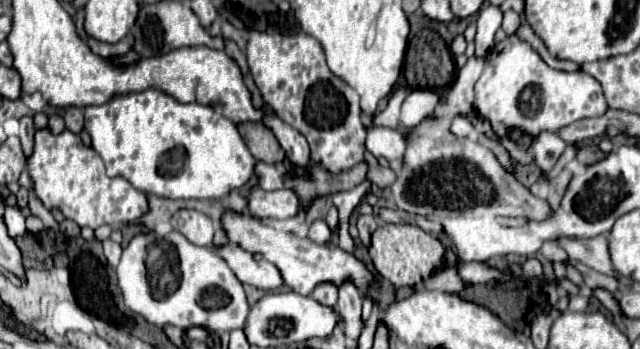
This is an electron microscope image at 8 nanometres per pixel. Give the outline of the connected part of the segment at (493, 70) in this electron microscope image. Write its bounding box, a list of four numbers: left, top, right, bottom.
[475,35,607,139]

